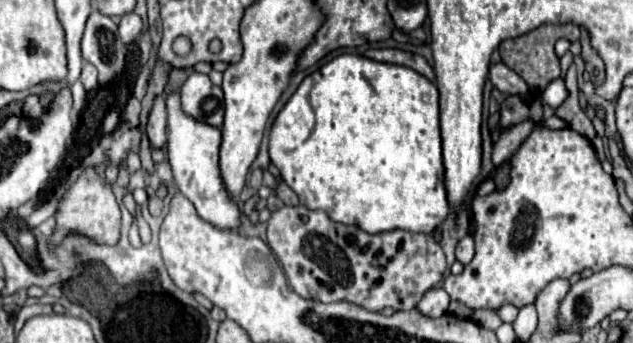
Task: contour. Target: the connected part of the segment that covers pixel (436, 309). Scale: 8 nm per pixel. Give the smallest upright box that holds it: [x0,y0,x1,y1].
[417,286,451,318]

